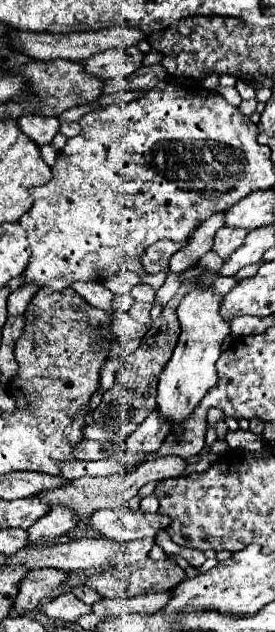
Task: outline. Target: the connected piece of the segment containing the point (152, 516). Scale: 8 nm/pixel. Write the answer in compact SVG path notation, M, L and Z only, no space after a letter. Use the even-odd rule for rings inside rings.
M129 507L119 509L99 509L89 519L91 527L107 539L129 543L143 537L155 537L157 531L165 529L171 519L159 513L133 511Z

